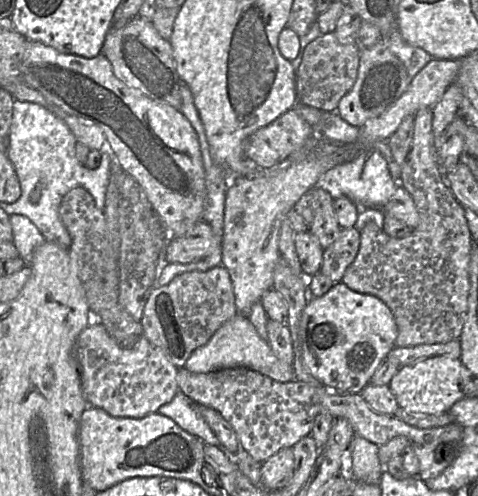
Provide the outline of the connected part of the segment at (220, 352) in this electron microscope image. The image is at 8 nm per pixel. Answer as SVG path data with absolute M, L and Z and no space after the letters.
M238 312L236 316L224 323L205 345L192 352L185 367L193 373L209 373L226 368L245 367L282 383L296 379L293 366L281 362L268 341L260 337L249 317L239 315Z

